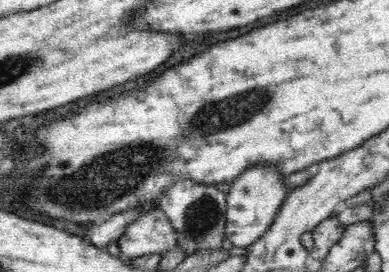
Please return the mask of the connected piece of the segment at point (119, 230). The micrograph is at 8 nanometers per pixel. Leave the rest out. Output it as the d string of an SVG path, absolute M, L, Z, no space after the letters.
M154 204L146 208L131 208L126 212L115 214L114 216L106 217L103 220L89 226L86 229L85 239L88 239L92 246L96 248L106 249L110 243L120 239L125 232L125 227L134 223L136 219L140 219L144 213L155 208Z

